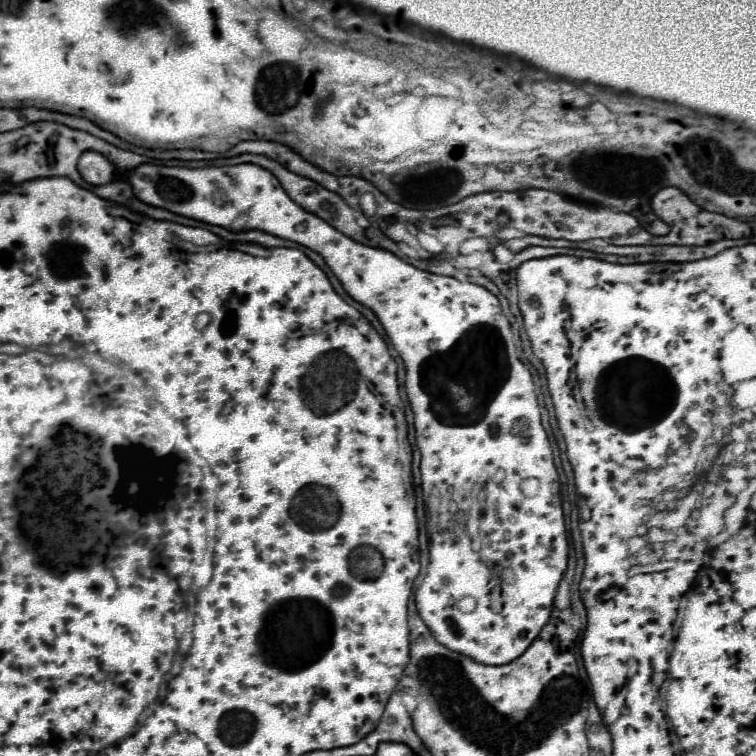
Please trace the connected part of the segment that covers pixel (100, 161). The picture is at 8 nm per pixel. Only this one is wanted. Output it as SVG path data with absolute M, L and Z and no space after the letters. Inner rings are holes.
M85 152L81 154L79 158L79 174L83 176L85 182L93 184L93 186L99 186L99 184L107 184L113 180L113 164L97 154L97 152Z

